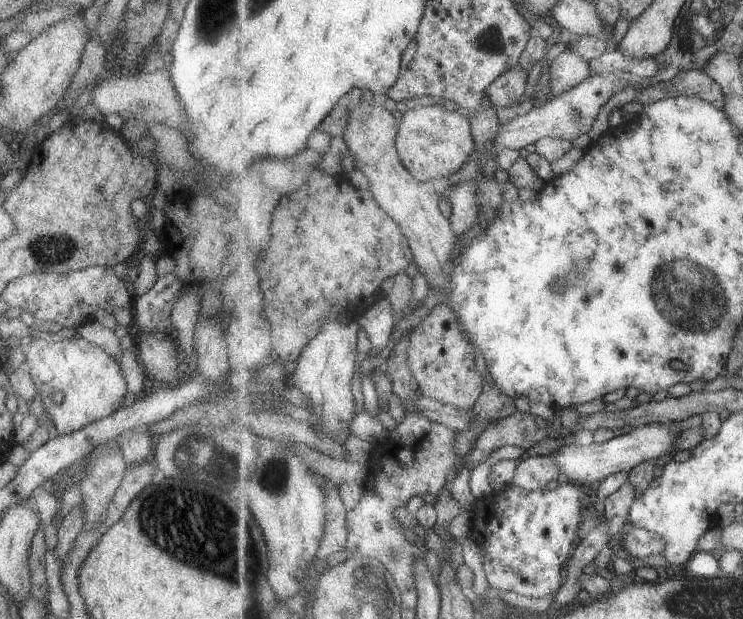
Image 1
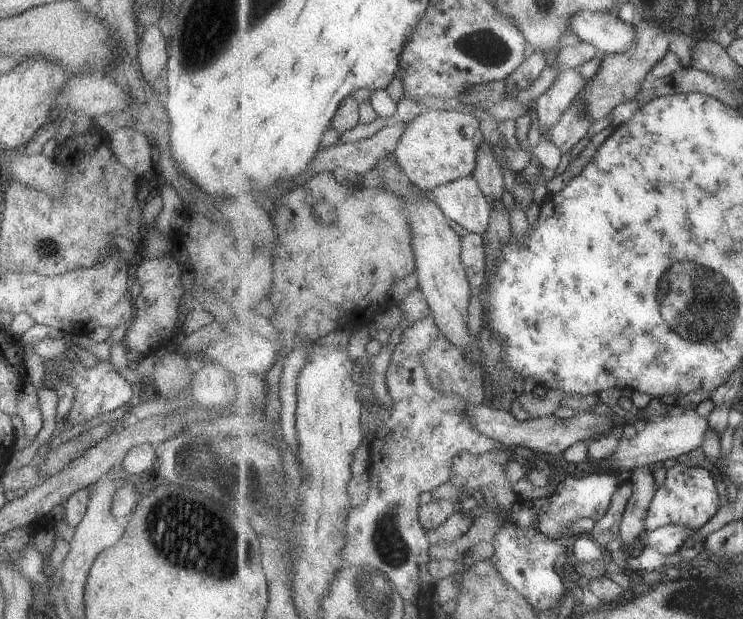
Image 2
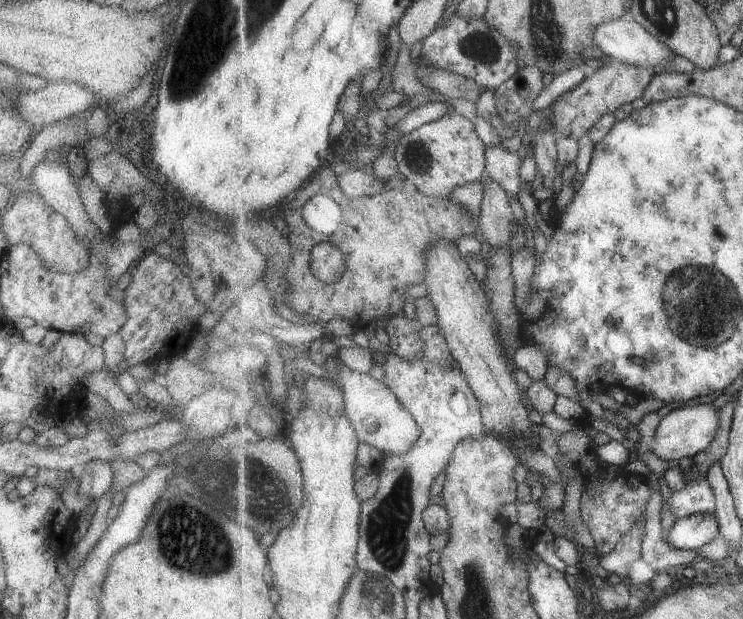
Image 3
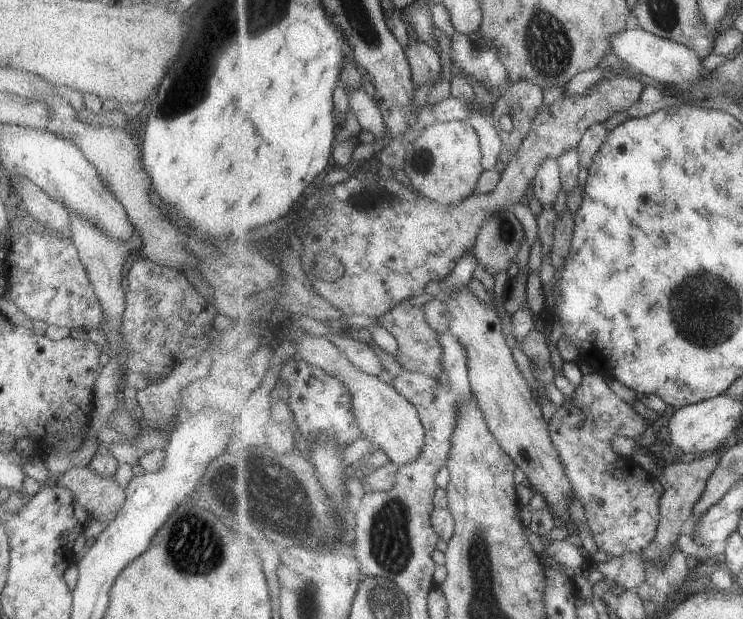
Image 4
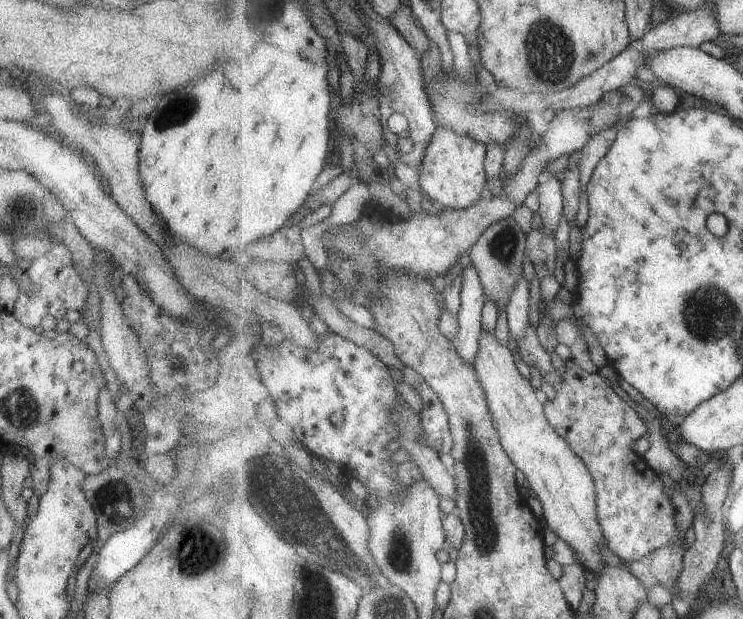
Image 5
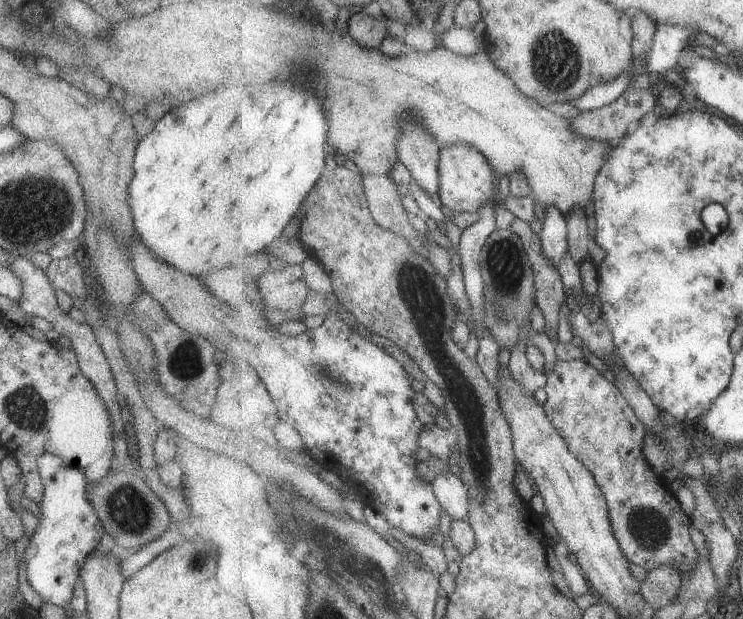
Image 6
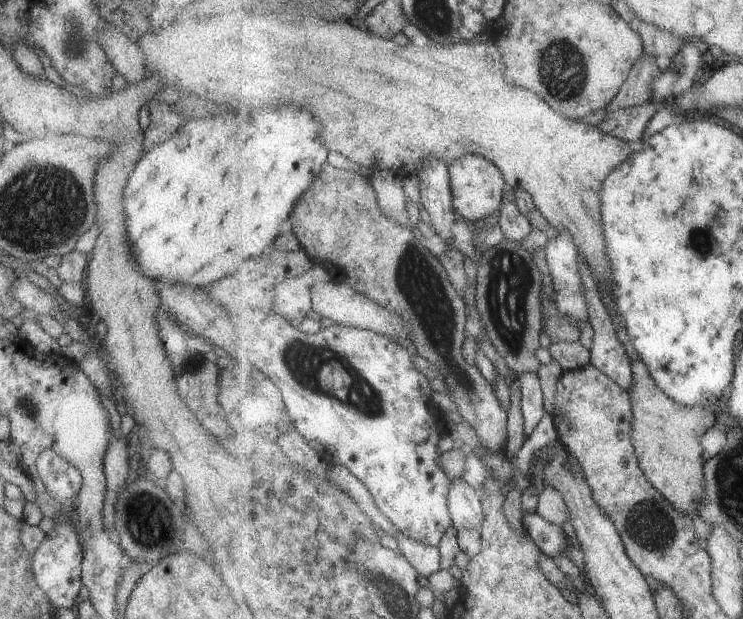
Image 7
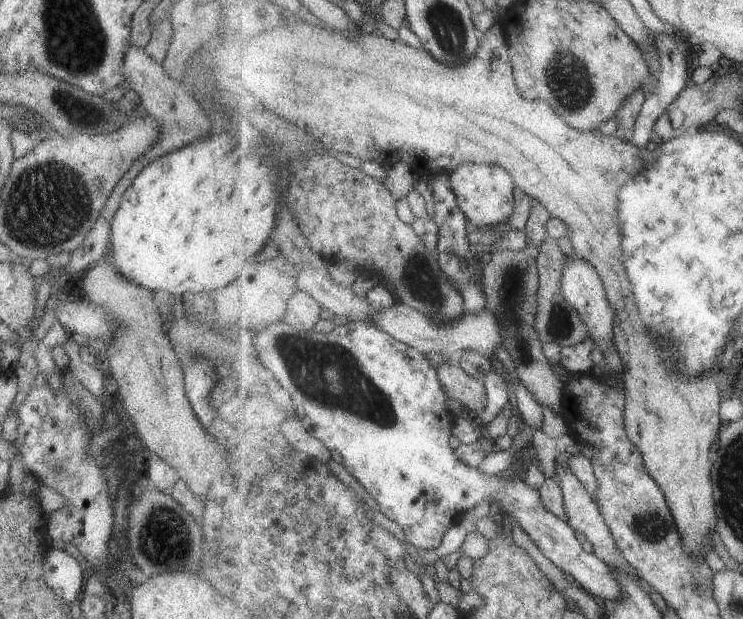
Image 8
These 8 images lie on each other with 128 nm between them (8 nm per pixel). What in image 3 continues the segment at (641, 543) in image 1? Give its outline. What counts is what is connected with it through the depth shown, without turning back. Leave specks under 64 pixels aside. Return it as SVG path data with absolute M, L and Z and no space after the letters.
M703 512L691 514L691 517L677 518L666 535L666 542L672 549L698 550L721 535L717 512Z

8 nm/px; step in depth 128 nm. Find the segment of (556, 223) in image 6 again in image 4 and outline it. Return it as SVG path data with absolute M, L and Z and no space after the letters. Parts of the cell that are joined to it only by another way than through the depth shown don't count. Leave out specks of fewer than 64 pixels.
M545 158L532 182L535 197L544 205L554 206L562 189L560 164L556 158Z

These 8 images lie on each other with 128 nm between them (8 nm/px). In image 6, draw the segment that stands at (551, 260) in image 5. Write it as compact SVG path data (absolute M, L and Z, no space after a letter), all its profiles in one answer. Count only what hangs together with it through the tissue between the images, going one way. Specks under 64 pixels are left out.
M515 217L509 228L524 240L527 254L532 262L532 269L535 272L536 302L546 321L544 331L552 334L551 338L556 343L557 336L559 336L561 308L567 300L565 298L567 293L557 268L545 256L542 238L531 230L528 223Z

